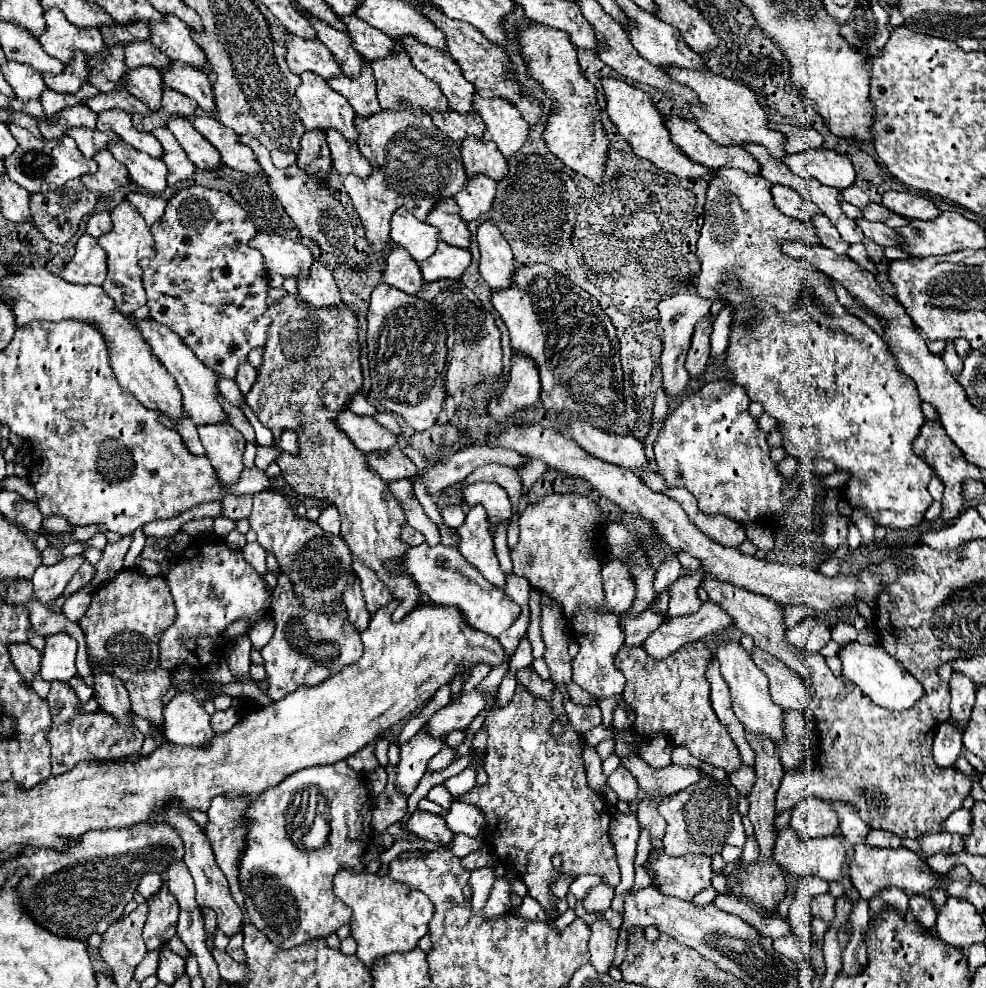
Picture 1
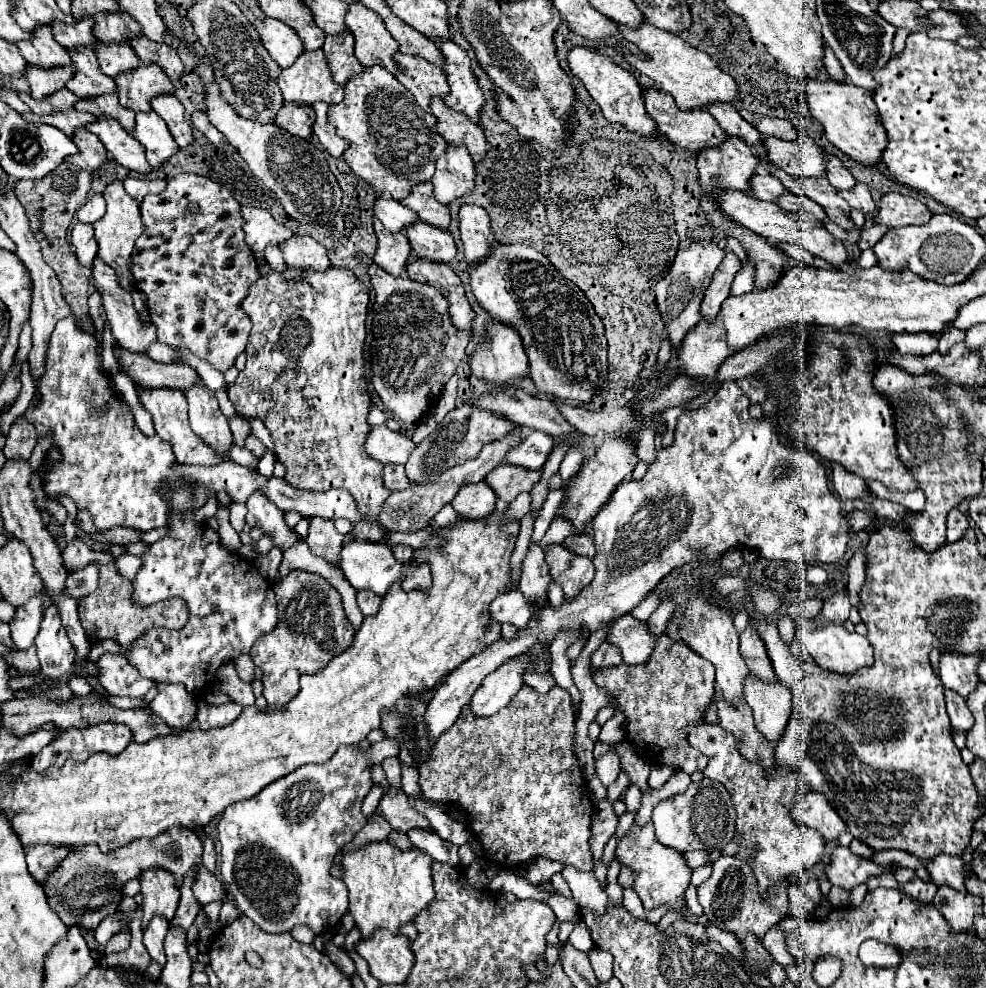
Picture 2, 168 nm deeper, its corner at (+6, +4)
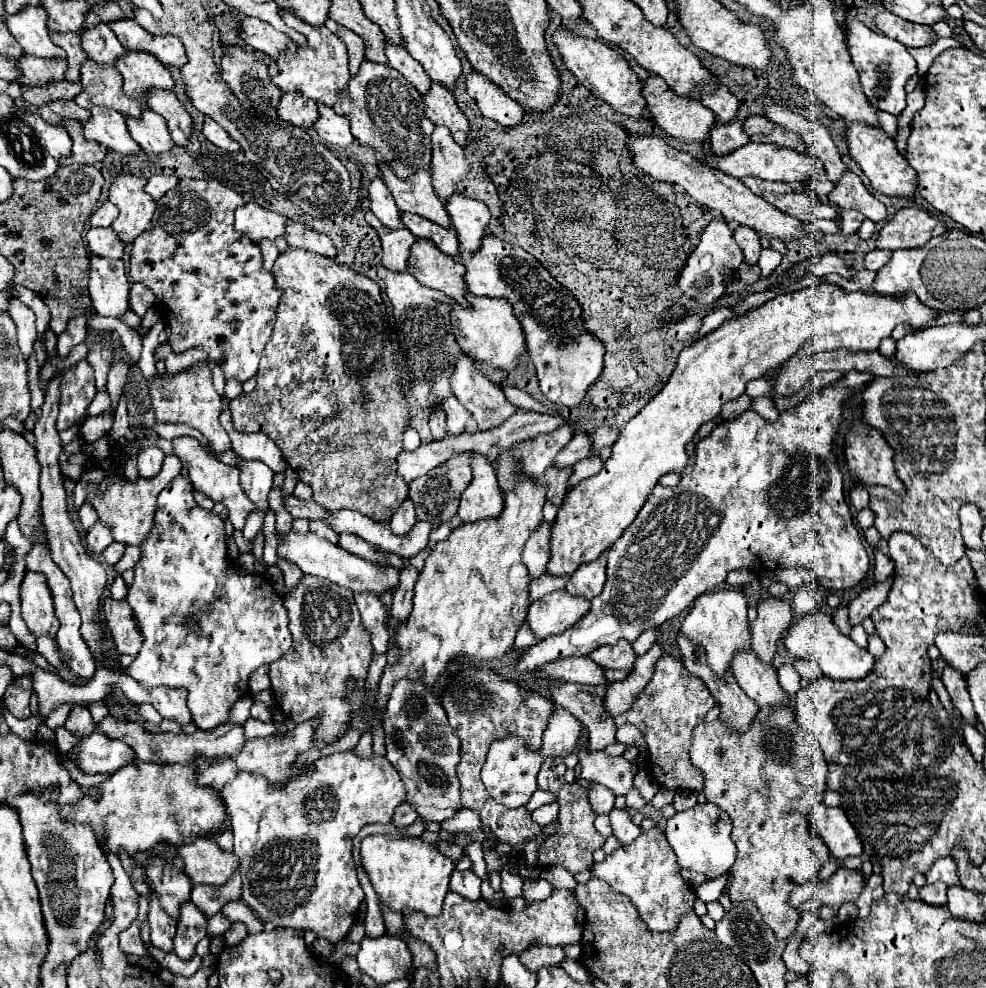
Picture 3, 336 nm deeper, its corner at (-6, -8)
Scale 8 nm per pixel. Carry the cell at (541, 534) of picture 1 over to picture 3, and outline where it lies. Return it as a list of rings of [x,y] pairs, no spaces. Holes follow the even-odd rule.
[[[602,554],[598,560],[580,564],[578,570],[572,574],[570,582],[566,584],[566,590],[572,596],[580,598],[596,598],[602,592],[602,586],[606,582],[606,556]]]

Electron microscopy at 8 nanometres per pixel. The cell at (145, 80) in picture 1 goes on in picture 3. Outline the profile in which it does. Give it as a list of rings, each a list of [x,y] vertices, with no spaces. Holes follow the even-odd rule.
[[[108,24],[86,30],[86,34],[82,34],[82,48],[98,64],[116,64],[116,60],[126,54],[126,48],[118,42],[116,34],[110,30]]]

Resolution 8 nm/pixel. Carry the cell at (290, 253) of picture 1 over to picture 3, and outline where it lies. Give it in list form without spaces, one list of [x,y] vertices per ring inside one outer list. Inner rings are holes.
[[[248,202],[246,206],[236,210],[234,226],[256,244],[262,240],[274,242],[276,238],[286,238],[286,218],[270,210],[264,210],[254,202]]]

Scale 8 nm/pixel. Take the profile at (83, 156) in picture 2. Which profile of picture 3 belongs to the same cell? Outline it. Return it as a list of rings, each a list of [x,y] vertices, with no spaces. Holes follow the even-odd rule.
[[[66,122],[66,128],[68,128],[68,134],[70,134],[74,146],[72,146],[72,156],[70,158],[62,158],[62,166],[86,164],[86,166],[96,166],[98,168],[102,164],[102,160],[106,158],[106,152],[98,144],[88,142],[84,138],[82,124]]]

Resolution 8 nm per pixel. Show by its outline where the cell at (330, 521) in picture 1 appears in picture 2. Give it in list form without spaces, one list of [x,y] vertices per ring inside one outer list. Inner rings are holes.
[[[358,590],[358,608],[364,616],[374,616],[378,612],[382,598],[370,590]]]

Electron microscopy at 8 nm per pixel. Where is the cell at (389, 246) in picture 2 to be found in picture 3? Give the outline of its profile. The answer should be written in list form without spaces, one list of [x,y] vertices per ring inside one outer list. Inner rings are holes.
[[[372,212],[366,214],[366,222],[378,232],[380,242],[382,242],[382,266],[386,266],[392,272],[404,272],[408,268],[408,258],[410,258],[410,248],[416,242],[414,234],[410,234],[410,230],[402,228],[402,230],[388,230],[386,226],[382,226],[378,222],[378,218],[374,218]]]

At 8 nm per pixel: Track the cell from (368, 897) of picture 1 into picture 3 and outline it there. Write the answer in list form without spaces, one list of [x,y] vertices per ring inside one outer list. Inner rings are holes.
[[[370,836],[362,840],[362,868],[372,880],[378,894],[378,904],[400,912],[410,908],[426,916],[438,916],[442,910],[444,896],[448,894],[450,872],[456,862],[442,856],[434,846],[420,842],[418,838],[398,838],[398,836]]]

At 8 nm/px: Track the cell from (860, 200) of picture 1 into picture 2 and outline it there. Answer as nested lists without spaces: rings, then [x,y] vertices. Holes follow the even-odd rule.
[[[824,152],[824,154],[826,154],[826,178],[830,180],[830,184],[834,188],[838,188],[838,190],[852,188],[856,184],[856,180],[844,168],[844,164],[836,156],[832,156],[832,154],[828,154],[828,152]]]

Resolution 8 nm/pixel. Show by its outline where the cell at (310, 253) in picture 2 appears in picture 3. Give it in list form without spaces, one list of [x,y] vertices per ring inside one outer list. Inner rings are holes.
[[[288,220],[286,242],[292,248],[302,248],[302,250],[326,256],[326,258],[336,258],[336,248],[328,236],[318,234],[318,232],[306,228],[304,224],[296,222],[296,220]]]

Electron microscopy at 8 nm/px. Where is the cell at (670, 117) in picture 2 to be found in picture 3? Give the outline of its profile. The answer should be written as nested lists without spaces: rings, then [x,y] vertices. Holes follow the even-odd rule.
[[[652,74],[648,76],[648,80],[644,80],[642,94],[646,98],[650,116],[666,132],[666,136],[682,140],[684,144],[710,140],[710,130],[716,126],[716,118],[714,118],[714,114],[710,114],[710,110],[706,110],[706,106],[702,106],[700,102],[694,102],[694,100],[688,100],[688,98],[678,98],[662,78],[652,76]]]

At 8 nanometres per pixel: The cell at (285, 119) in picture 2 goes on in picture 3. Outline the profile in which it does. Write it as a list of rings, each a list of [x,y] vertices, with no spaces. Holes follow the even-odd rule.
[[[282,94],[282,102],[278,104],[278,116],[280,120],[292,124],[292,126],[300,126],[304,130],[312,128],[318,120],[318,110],[316,110],[316,102],[302,98],[300,94]]]

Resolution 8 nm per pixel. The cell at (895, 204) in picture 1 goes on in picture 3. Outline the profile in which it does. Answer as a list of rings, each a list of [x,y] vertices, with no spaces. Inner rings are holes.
[[[902,208],[894,214],[892,220],[882,226],[876,246],[886,250],[918,248],[924,246],[932,236],[938,236],[942,232],[946,232],[946,226],[924,210]]]

